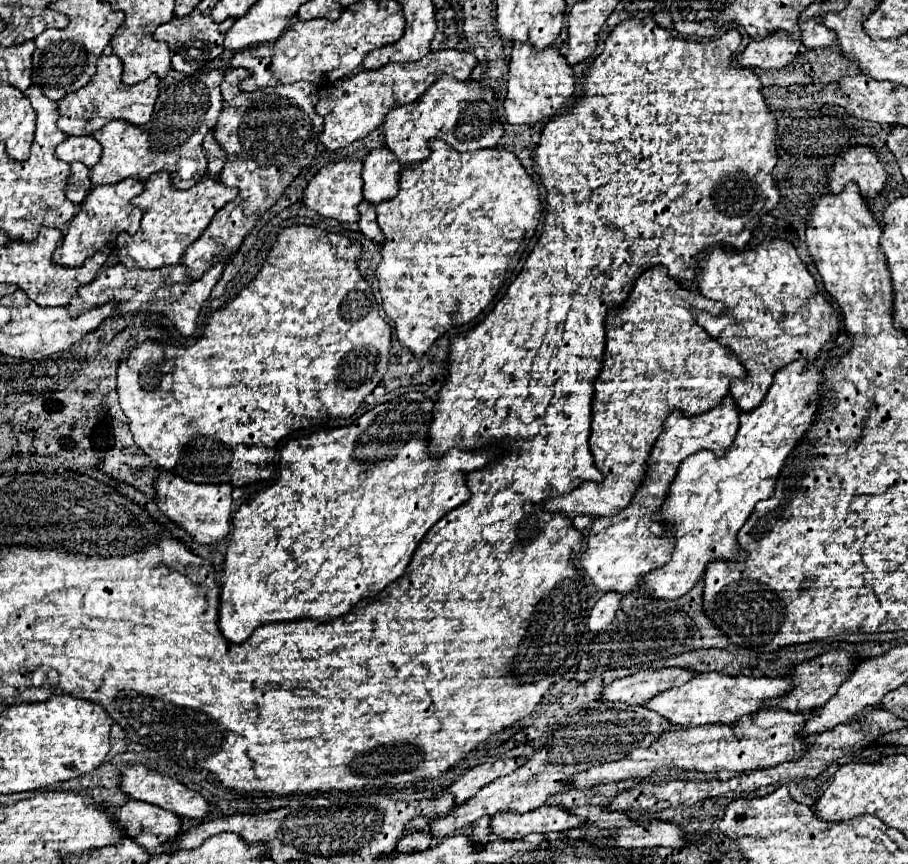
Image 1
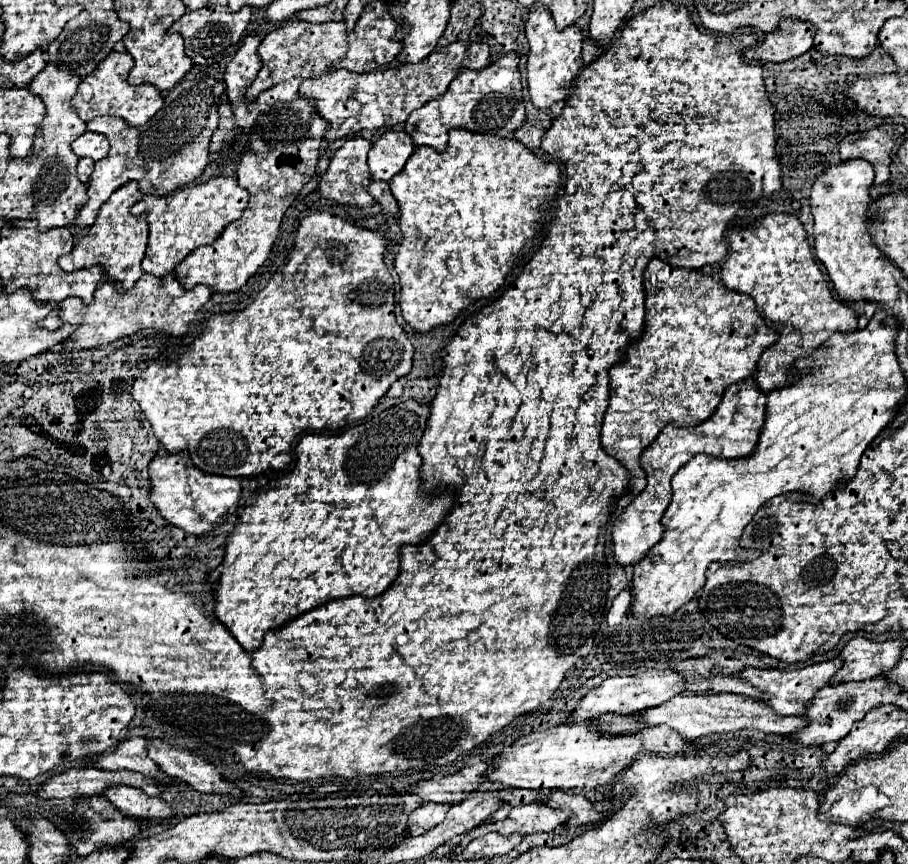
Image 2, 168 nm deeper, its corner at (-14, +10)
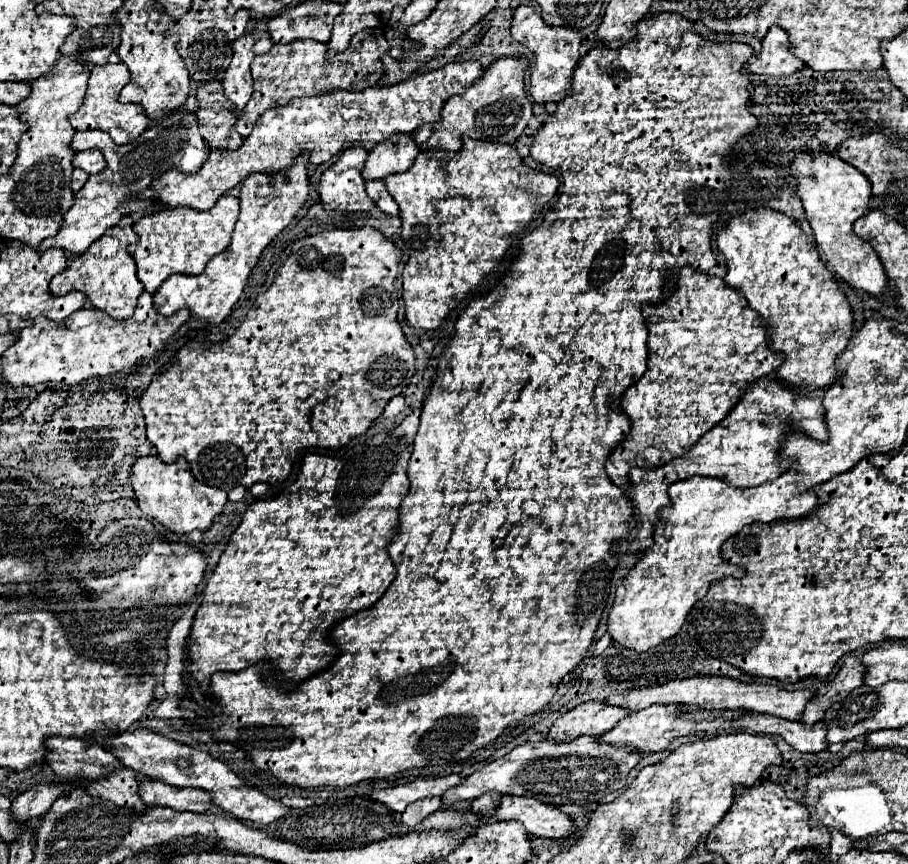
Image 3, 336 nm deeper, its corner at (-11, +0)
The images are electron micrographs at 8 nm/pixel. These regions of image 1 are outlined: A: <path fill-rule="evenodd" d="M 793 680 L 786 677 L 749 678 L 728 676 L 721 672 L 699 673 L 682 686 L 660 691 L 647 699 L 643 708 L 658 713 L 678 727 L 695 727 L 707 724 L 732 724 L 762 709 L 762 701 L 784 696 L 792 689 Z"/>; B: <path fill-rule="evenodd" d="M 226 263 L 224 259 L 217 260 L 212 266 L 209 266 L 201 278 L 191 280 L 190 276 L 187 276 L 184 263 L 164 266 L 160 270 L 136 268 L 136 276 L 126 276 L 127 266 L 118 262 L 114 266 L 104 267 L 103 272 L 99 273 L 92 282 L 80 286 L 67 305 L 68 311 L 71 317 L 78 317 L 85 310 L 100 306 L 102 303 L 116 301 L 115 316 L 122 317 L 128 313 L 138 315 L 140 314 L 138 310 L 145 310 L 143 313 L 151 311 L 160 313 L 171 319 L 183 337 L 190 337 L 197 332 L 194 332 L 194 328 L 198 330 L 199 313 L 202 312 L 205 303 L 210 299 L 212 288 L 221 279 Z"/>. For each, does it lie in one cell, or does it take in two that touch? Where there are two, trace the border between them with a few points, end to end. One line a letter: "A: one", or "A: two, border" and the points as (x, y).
A: one
B: one

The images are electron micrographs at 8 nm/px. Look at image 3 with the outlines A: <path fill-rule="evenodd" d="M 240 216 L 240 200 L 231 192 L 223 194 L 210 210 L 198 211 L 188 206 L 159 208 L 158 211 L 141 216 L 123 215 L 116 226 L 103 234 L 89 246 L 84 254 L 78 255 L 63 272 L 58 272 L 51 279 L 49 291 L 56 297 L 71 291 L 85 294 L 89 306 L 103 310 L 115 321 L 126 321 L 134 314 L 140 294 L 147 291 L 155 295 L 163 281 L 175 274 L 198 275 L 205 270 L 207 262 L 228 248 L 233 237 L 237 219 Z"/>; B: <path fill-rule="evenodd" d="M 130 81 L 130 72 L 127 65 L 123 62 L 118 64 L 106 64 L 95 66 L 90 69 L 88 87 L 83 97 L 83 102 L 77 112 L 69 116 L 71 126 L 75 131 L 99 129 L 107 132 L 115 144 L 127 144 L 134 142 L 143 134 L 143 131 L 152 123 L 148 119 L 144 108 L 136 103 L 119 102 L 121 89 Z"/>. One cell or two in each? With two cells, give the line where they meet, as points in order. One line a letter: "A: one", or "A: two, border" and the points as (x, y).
A: two, border (135, 218), (133, 230), (137, 238), (129, 250), (136, 265), (136, 277), (144, 290)
B: one

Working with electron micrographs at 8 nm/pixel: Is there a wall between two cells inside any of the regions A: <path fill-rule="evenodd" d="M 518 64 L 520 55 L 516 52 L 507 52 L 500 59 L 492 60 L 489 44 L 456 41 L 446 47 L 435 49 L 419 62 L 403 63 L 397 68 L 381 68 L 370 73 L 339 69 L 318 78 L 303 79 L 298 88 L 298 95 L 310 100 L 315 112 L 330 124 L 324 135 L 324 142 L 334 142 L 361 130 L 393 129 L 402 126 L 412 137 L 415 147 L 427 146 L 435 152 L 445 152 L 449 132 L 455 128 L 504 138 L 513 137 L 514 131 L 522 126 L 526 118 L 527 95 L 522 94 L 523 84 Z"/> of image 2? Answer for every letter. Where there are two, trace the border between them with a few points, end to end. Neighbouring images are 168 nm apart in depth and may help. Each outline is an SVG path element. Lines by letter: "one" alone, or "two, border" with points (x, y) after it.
A: two, border (492, 60), (480, 70), (464, 69), (443, 93), (418, 107), (405, 120), (403, 126)

